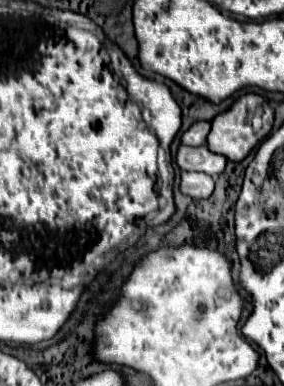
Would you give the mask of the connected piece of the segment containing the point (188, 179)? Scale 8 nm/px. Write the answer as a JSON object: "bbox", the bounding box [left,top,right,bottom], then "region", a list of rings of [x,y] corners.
{"bbox":[181,173,215,199],"region":[[[181,173],[181,191],[193,199],[207,199],[215,189],[215,179],[207,173]]]}

